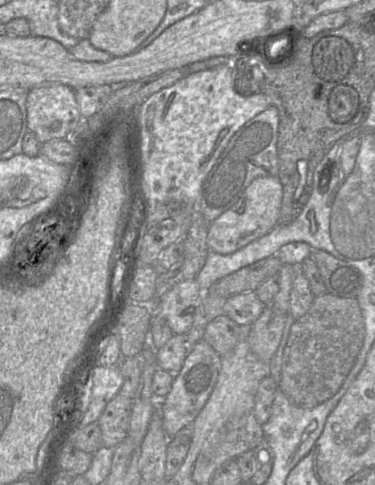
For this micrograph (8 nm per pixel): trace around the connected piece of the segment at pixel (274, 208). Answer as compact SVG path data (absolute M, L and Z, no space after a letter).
M278 177L255 178L239 200L218 216L208 228L207 245L210 251L231 254L269 233L276 225L282 201L282 186Z

